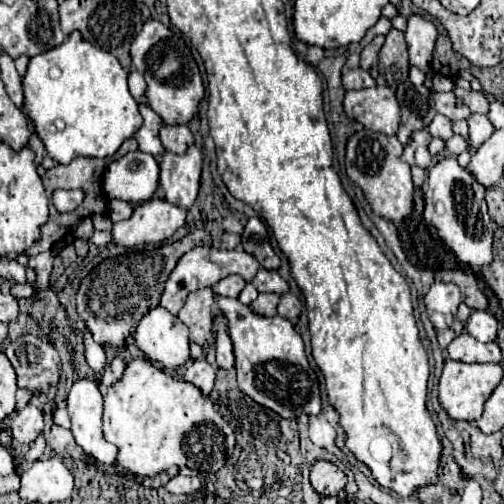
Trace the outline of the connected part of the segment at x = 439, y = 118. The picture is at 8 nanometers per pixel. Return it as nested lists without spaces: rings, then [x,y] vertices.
[[[436,114],[436,118],[432,120],[432,124],[428,126],[428,130],[430,130],[430,136],[432,138],[442,138],[442,140],[448,140],[448,138],[452,138],[454,134],[452,134],[452,130],[450,130],[450,120],[446,118],[446,116],[442,116],[442,114]]]

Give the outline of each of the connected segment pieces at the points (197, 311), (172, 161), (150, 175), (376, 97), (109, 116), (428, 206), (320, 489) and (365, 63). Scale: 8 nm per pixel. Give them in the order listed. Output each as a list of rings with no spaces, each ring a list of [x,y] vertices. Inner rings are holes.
[[[200,288],[188,294],[186,304],[178,312],[178,318],[190,330],[190,342],[208,346],[208,338],[212,332],[212,310],[216,306],[216,298],[212,288]]]
[[[190,144],[182,156],[166,150],[160,162],[160,186],[166,192],[166,200],[190,208],[198,196],[200,170],[202,152],[194,144]]]
[[[128,152],[114,160],[104,172],[106,196],[132,204],[144,202],[158,186],[158,162],[146,152]]]
[[[386,84],[346,92],[344,110],[350,118],[354,118],[372,132],[382,132],[388,136],[398,132],[400,104],[396,100],[394,90]]]
[[[78,32],[68,36],[58,50],[50,50],[40,54],[38,58],[30,58],[28,72],[22,80],[24,86],[24,106],[28,118],[34,122],[36,132],[44,140],[48,154],[58,164],[68,164],[74,158],[108,158],[118,152],[124,140],[132,138],[134,132],[142,126],[142,116],[138,112],[138,104],[128,92],[126,86],[128,74],[120,66],[120,62],[104,50],[94,48],[90,42],[82,40]]]
[[[454,156],[440,160],[430,168],[428,180],[424,186],[424,220],[438,230],[438,236],[448,244],[462,264],[468,264],[474,272],[482,266],[492,264],[492,234],[494,222],[488,216],[484,200],[478,194],[486,194],[484,186],[474,182],[472,174],[458,166]]]
[[[318,460],[310,470],[310,484],[320,496],[338,496],[346,484],[346,476],[336,464]]]
[[[376,36],[360,54],[360,68],[374,72],[376,70],[376,62],[378,62],[378,52],[384,44],[384,36]]]

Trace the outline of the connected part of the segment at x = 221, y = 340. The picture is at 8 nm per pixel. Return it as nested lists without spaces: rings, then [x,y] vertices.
[[[218,318],[218,338],[216,338],[216,368],[230,370],[234,368],[234,354],[232,342],[226,334],[226,318]]]

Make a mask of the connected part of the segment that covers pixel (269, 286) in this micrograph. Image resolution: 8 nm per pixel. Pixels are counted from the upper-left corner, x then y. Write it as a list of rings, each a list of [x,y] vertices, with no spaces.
[[[260,268],[258,274],[254,276],[252,284],[258,288],[258,292],[276,292],[276,294],[284,294],[288,290],[288,284],[278,276],[278,272],[274,270],[266,270]]]

